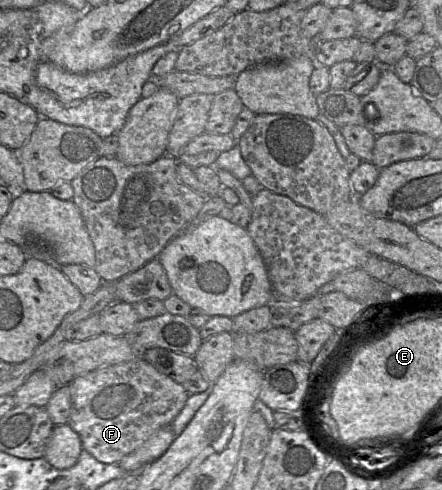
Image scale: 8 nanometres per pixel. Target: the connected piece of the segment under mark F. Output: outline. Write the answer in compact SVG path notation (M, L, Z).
M142 357L85 373L68 385L72 399L68 425L79 434L83 449L105 464L119 463L159 429L171 425L190 395L182 384L158 371Z

